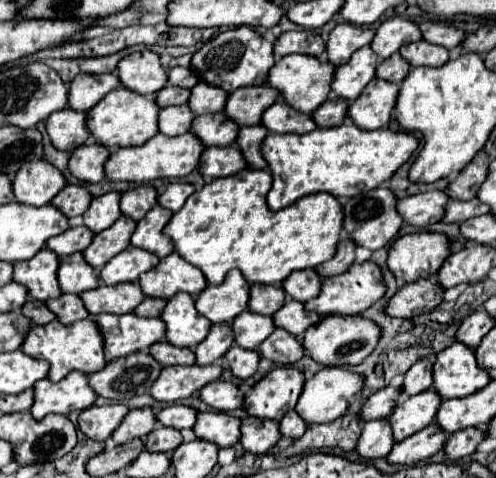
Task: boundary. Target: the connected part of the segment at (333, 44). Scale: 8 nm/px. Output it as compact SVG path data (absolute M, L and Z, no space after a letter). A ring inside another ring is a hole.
M337 24L327 40L327 54L329 62L335 66L343 66L343 62L349 62L351 54L367 44L371 44L375 36L373 26L355 26L355 24Z

